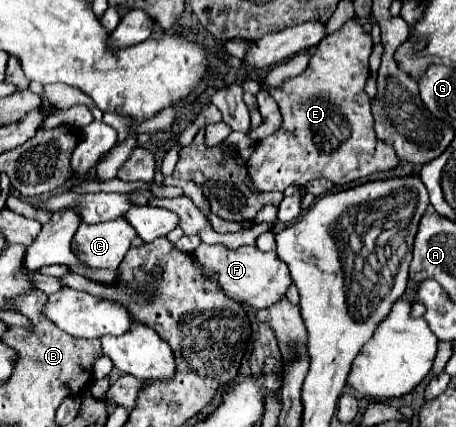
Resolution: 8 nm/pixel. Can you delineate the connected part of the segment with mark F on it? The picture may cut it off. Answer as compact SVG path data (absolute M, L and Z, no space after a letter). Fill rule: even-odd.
M200 243L192 253L192 261L200 265L202 275L210 277L212 281L218 283L218 287L230 297L232 301L256 307L256 309L266 309L274 305L280 297L286 295L286 289L292 283L288 267L278 259L274 251L258 251L256 247L238 247L238 249L228 249L226 245L206 245Z

